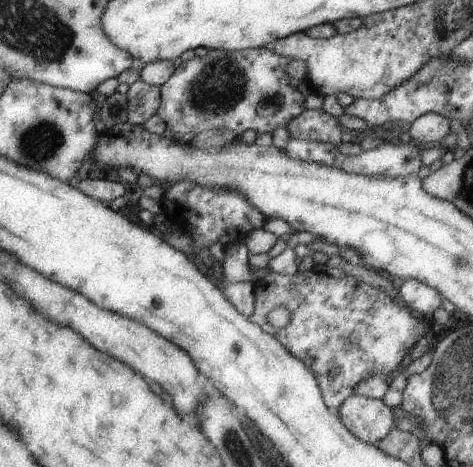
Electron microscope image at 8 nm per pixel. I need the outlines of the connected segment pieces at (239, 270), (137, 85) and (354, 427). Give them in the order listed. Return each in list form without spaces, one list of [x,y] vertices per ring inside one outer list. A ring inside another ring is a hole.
[[[234,243],[225,245],[225,256],[222,263],[224,278],[228,282],[250,282],[254,283],[252,274],[254,269],[249,264],[249,248],[245,243]]]
[[[141,78],[129,86],[126,94],[128,98],[128,118],[132,124],[140,124],[157,114],[161,103],[159,86],[150,85]]]
[[[352,395],[344,399],[338,413],[344,426],[368,444],[376,445],[396,426],[391,408],[382,399]]]

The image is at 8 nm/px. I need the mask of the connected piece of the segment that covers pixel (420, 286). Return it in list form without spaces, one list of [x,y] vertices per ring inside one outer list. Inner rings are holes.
[[[414,279],[405,280],[399,293],[414,314],[433,314],[436,308],[440,308],[443,298],[438,290]]]

